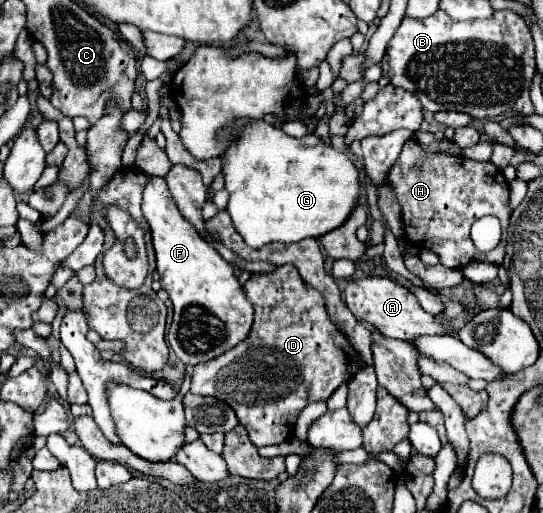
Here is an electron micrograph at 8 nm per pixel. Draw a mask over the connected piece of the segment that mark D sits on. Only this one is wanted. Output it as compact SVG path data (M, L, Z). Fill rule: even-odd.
M285 264L269 274L253 274L245 284L245 294L255 308L251 334L219 358L195 366L191 376L191 392L197 396L213 396L227 402L235 410L239 422L245 426L251 442L255 446L269 446L283 442L282 428L288 428L291 434L297 416L307 404L327 400L339 386L347 384L365 362L349 344L347 336L343 336L327 316L323 294L307 286L295 266Z

